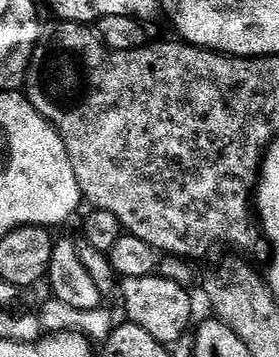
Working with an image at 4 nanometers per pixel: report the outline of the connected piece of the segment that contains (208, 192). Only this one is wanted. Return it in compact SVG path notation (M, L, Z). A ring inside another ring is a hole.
M61 23L58 29L48 30L47 37L53 41L85 41L81 45L81 69L73 62L69 53L49 53L48 40L41 40L33 51L33 58L29 60L29 71L25 74L23 92L28 97L35 111L46 117L55 127L55 131L63 139L67 147L67 155L71 159L71 167L75 171L75 179L81 188L82 198L91 203L94 210L111 212L119 219L122 230L126 234L138 237L149 244L158 254L170 253L173 257L205 257L212 245L234 245L234 250L245 251L259 241L259 229L255 224L255 190L261 175L263 165L255 165L255 155L237 155L237 141L227 141L229 129L229 103L233 103L231 95L237 89L243 89L249 79L249 67L253 65L253 57L231 57L223 53L214 53L212 49L201 49L198 45L187 45L180 39L161 41L158 45L149 45L140 53L130 48L124 53L113 52L104 43L89 41L94 30L81 23Z

